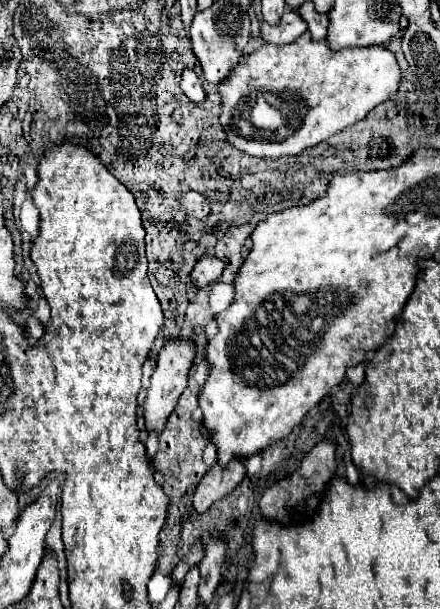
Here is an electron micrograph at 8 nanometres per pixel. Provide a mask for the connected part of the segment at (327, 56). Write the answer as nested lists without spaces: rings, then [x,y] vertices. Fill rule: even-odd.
[[[305,32],[291,44],[261,46],[257,52],[249,54],[245,62],[235,66],[235,70],[231,70],[231,74],[217,88],[223,106],[219,124],[227,134],[227,142],[249,156],[265,160],[295,156],[305,148],[313,148],[339,134],[347,126],[363,120],[367,112],[371,112],[377,104],[395,96],[399,82],[401,72],[397,60],[387,48],[343,48],[339,52],[333,52],[327,46],[327,40],[315,42],[311,40],[309,32]],[[263,90],[289,90],[297,96],[297,100],[305,104],[307,112],[303,114],[303,122],[293,136],[275,142],[265,138],[259,128],[249,128],[249,112],[255,104],[257,94]]]

